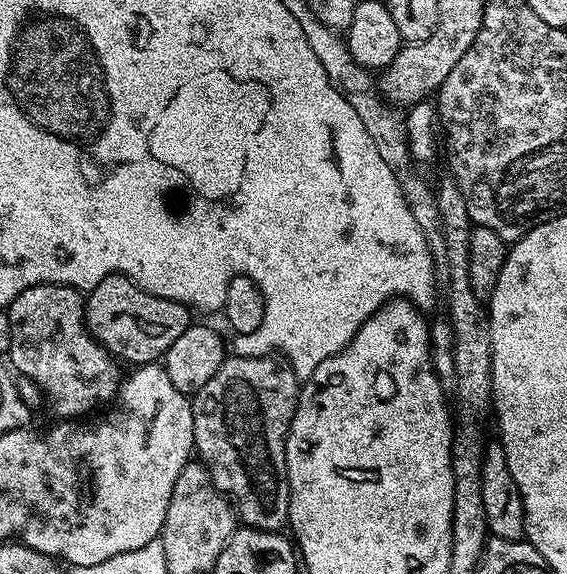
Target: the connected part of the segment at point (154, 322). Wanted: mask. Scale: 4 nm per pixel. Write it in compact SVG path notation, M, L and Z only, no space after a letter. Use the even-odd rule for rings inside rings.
M120 273L102 279L102 283L87 294L84 319L92 338L121 362L129 361L132 367L159 362L171 344L194 321L187 305L150 295Z

